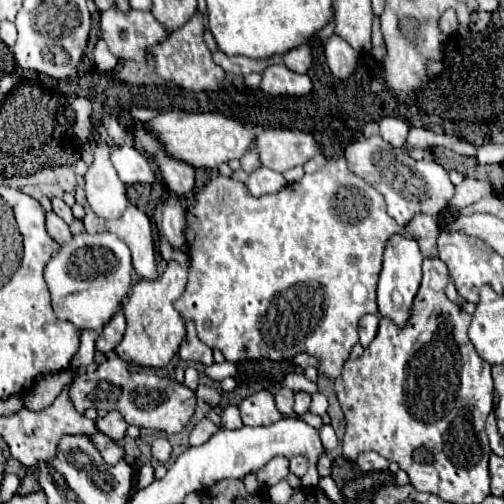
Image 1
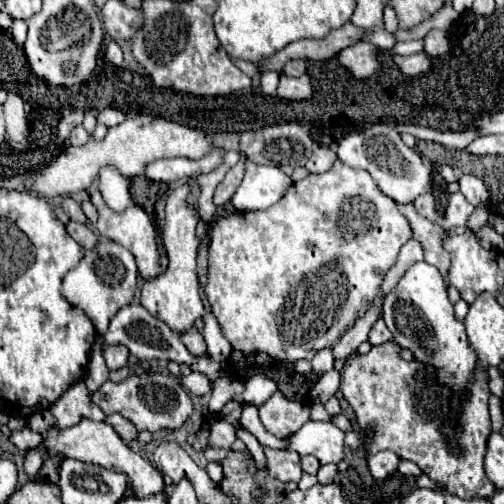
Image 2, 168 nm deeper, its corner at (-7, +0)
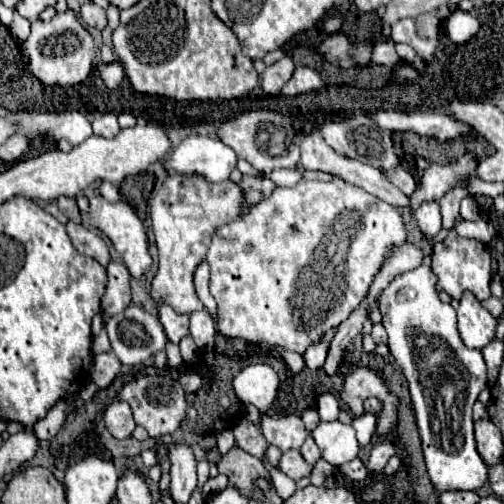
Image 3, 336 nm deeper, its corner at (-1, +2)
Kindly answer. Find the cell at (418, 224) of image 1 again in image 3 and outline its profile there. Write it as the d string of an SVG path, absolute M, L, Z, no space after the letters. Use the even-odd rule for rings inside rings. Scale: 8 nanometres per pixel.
M396 167L394 171L388 171L388 173L384 173L402 193L406 193L408 197L410 197L410 193L414 193L414 189L416 189L416 181L414 181L414 177L406 171L406 169L402 169L402 167Z

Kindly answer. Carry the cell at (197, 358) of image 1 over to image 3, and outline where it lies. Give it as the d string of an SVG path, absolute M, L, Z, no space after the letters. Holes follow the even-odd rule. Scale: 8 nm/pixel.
M160 305L158 309L158 317L166 329L166 335L172 343L180 343L180 339L188 337L188 315L178 315L174 313L168 305Z

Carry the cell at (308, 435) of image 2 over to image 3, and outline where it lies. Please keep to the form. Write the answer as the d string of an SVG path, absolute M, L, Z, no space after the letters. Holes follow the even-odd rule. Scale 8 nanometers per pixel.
M340 421L320 423L310 435L320 447L322 457L332 465L348 463L358 455L356 433L350 425L342 425Z

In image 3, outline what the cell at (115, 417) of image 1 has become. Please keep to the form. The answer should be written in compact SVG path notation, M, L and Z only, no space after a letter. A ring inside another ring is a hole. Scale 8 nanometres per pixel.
M114 401L106 413L104 413L104 423L106 423L106 429L116 437L116 439L126 439L134 433L134 419L132 419L132 409L128 403L124 401Z

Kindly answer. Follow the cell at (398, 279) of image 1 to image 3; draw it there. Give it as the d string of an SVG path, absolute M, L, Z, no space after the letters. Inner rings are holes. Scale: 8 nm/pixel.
M430 259L422 261L418 269L410 269L410 273L402 273L380 297L382 325L388 331L388 347L394 355L396 363L402 367L402 373L408 379L410 397L414 405L414 417L422 439L422 451L428 467L430 481L438 493L442 491L474 491L484 485L488 479L488 465L476 451L474 441L474 421L472 421L472 405L478 399L480 391L486 387L486 365L482 359L482 351L468 349L456 329L456 311L452 305L442 303L436 289L438 277L430 269Z

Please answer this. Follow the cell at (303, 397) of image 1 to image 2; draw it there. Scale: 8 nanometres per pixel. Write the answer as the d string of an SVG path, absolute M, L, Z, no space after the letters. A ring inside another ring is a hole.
M332 369L332 371L324 373L324 375L318 379L316 387L312 389L314 401L316 401L316 403L326 403L326 399L332 397L332 395L338 391L338 381L340 381L340 371Z

